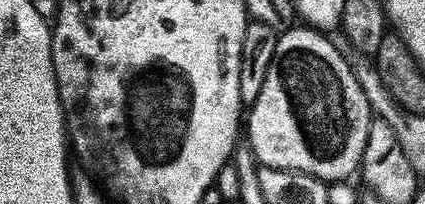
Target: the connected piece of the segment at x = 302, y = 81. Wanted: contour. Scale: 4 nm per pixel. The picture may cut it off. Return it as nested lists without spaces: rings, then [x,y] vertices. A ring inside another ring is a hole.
[[[292,26],[282,33],[277,42],[277,50],[273,54],[273,62],[269,62],[269,74],[265,74],[265,86],[261,86],[261,94],[257,94],[257,102],[250,105],[249,112],[251,117],[245,120],[245,136],[251,139],[249,148],[254,153],[254,158],[260,165],[269,168],[288,168],[294,172],[304,172],[310,176],[315,176],[324,182],[346,181],[347,176],[351,176],[360,171],[360,164],[363,158],[363,151],[366,148],[366,140],[369,138],[369,130],[371,129],[371,121],[373,113],[369,102],[365,98],[365,94],[361,90],[361,86],[355,77],[355,71],[352,70],[348,57],[343,57],[339,53],[339,48],[330,40],[330,35],[324,34],[322,31],[316,30],[310,26]]]

